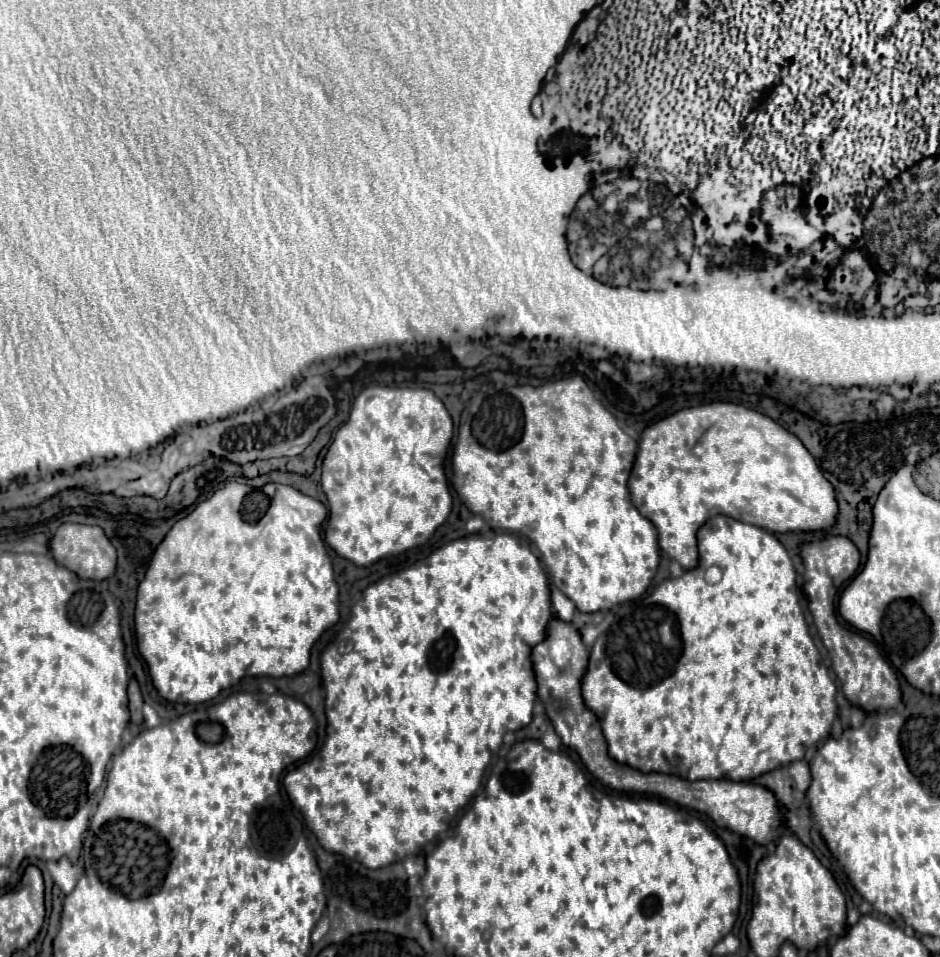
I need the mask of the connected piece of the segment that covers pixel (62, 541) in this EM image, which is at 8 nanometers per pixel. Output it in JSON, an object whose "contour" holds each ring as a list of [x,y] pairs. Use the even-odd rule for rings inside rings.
{"contour":[[[64,523],[58,527],[50,541],[50,551],[56,563],[64,565],[66,569],[74,571],[80,579],[94,579],[104,581],[116,571],[116,549],[110,539],[104,535],[100,527],[92,525],[78,525],[78,523]]]}

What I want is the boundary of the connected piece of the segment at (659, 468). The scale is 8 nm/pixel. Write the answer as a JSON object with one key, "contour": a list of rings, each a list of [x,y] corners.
{"contour":[[[712,403],[682,409],[648,427],[642,433],[628,487],[636,509],[658,529],[662,551],[686,571],[696,569],[700,563],[696,541],[698,529],[716,515],[728,515],[772,533],[824,531],[838,519],[836,491],[802,441],[770,417],[736,403]]]}

